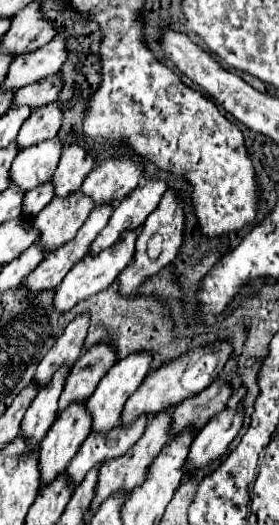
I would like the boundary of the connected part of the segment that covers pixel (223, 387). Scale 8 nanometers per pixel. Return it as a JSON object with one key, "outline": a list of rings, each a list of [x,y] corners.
{"outline":[[[215,379],[207,391],[201,391],[195,395],[195,399],[185,399],[175,407],[173,411],[173,429],[171,435],[181,431],[187,425],[193,425],[195,429],[201,429],[203,423],[207,423],[215,413],[223,411],[231,397],[231,385],[223,379]]]}

